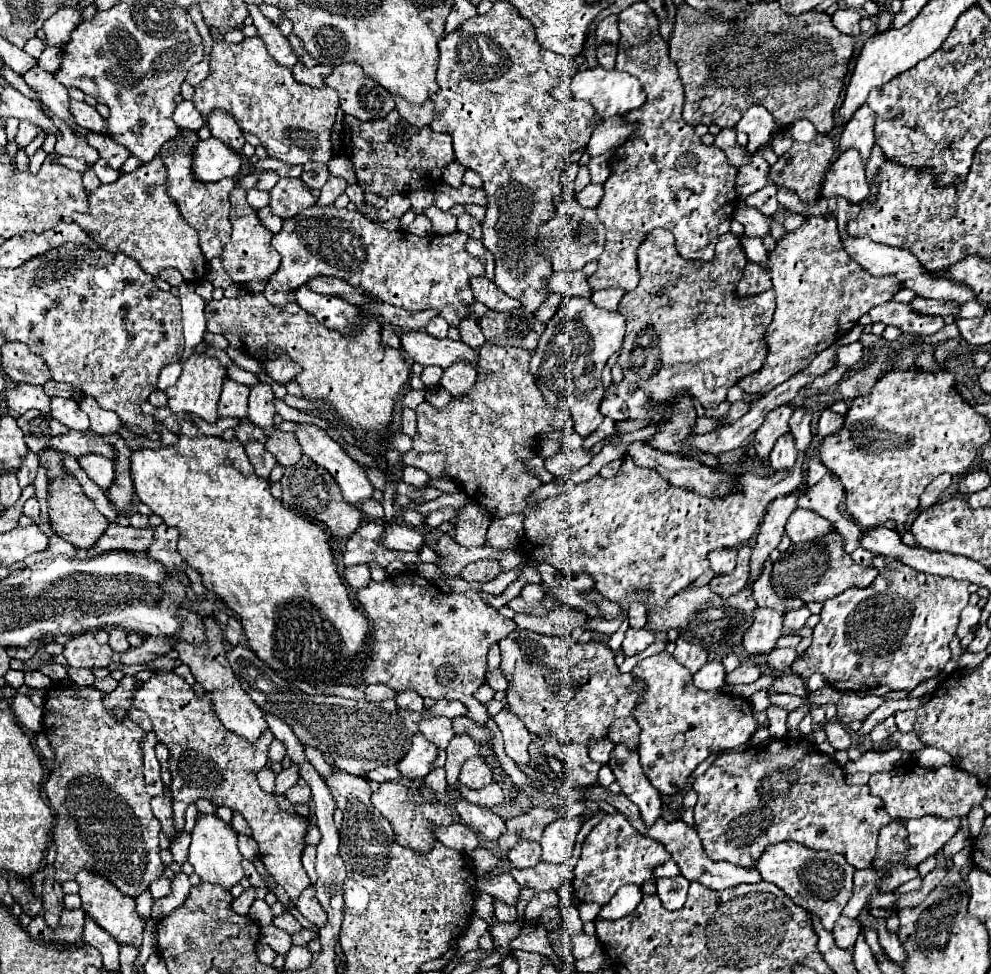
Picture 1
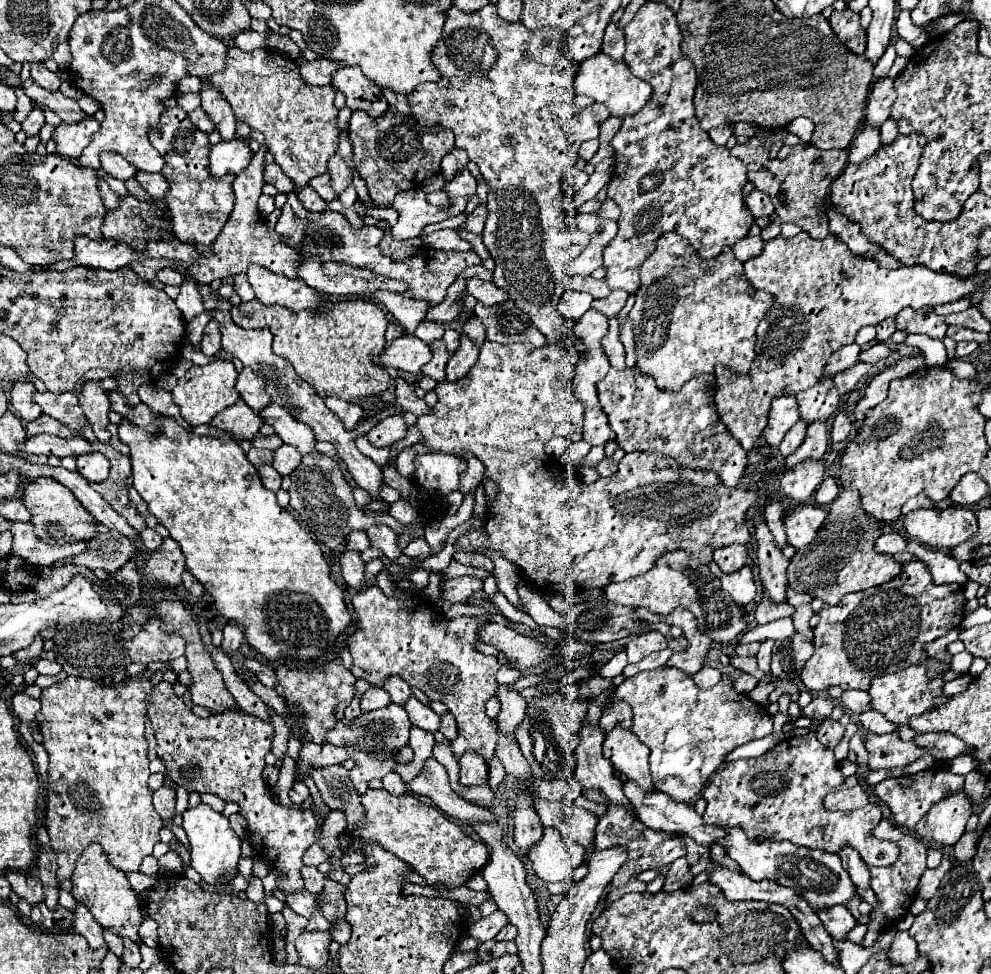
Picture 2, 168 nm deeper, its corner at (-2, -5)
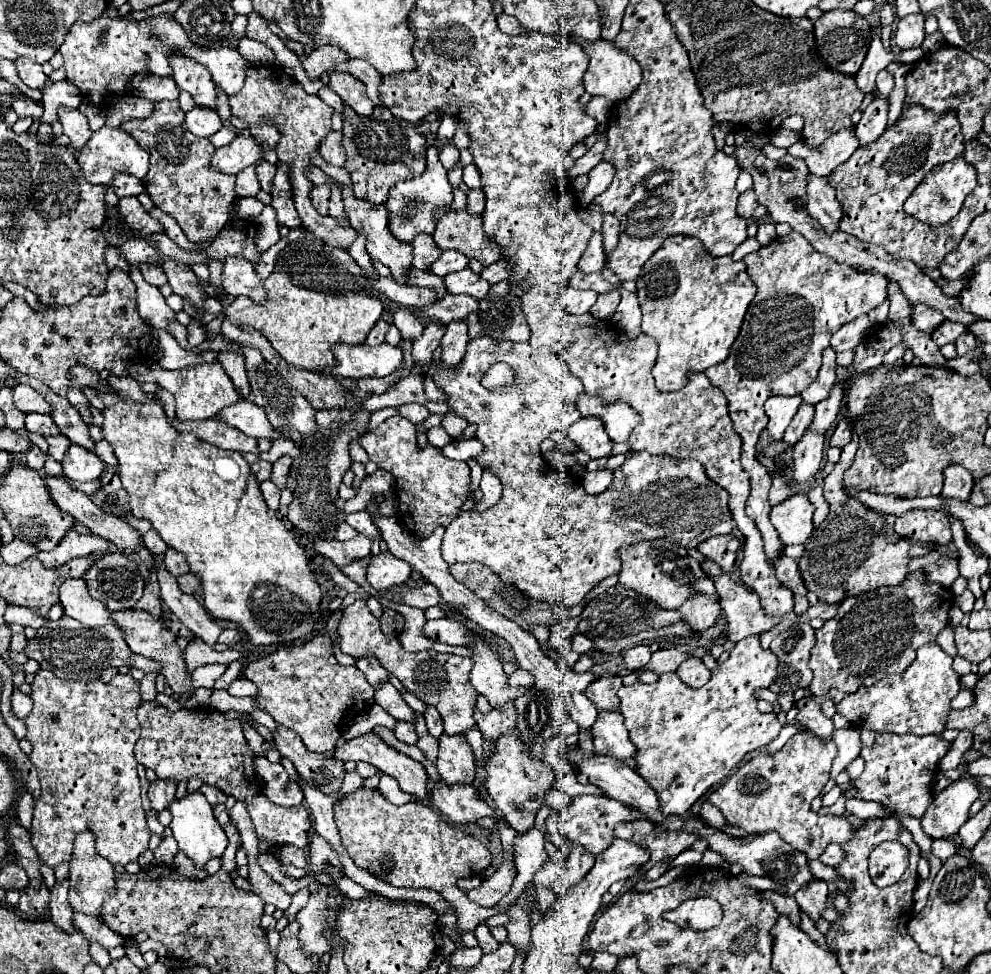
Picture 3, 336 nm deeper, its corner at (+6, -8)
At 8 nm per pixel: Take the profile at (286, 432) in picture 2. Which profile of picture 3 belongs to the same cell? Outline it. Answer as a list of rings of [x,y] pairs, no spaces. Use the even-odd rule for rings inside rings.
[[[239,400],[239,402],[223,408],[217,414],[217,418],[221,418],[223,422],[231,424],[233,428],[237,428],[253,438],[267,438],[267,440],[279,438],[279,432],[271,426],[265,410],[249,400]]]

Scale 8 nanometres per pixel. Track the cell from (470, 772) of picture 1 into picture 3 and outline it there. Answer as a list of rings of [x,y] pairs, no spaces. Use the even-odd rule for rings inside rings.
[[[447,736],[439,738],[439,760],[437,770],[445,784],[473,784],[475,780],[475,758],[473,750],[463,736]]]

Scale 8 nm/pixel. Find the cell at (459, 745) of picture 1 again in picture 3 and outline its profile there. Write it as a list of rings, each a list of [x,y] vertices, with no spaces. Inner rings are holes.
[[[355,600],[351,606],[343,610],[343,620],[339,626],[339,646],[341,652],[353,658],[377,658],[379,664],[399,678],[403,686],[423,700],[427,706],[435,706],[443,718],[445,734],[449,736],[465,736],[473,726],[477,726],[473,718],[473,708],[477,700],[477,692],[469,682],[469,672],[473,668],[471,658],[455,656],[455,654],[441,654],[435,650],[421,650],[421,652],[407,652],[399,638],[385,636],[381,630],[381,620],[371,614],[365,600]]]

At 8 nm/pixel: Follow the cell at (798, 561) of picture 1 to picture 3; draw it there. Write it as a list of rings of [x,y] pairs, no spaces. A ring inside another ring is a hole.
[[[857,434],[851,442],[841,448],[841,458],[835,468],[825,476],[823,496],[829,504],[827,518],[815,528],[811,538],[805,544],[803,556],[797,560],[799,574],[809,592],[815,592],[821,602],[837,604],[847,596],[879,588],[879,586],[897,586],[909,574],[909,548],[907,538],[901,538],[893,530],[893,514],[877,514],[857,498],[845,492],[843,474],[851,466],[851,460],[857,452]]]

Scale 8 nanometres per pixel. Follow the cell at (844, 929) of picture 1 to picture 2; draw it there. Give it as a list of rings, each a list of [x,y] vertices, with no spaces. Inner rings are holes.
[[[835,905],[831,909],[819,909],[817,915],[833,939],[845,939],[847,931],[855,927],[855,917],[849,913],[847,907]]]

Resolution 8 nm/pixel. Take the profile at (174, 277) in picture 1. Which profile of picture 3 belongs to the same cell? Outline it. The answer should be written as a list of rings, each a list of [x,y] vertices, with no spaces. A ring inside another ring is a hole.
[[[143,266],[143,268],[139,268],[139,270],[141,270],[143,278],[145,278],[149,284],[153,284],[153,286],[163,286],[163,284],[167,284],[167,276],[165,276],[165,272],[163,272],[161,268]]]

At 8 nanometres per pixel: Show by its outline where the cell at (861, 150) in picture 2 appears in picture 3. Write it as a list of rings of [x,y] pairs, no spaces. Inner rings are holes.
[[[873,100],[865,108],[863,118],[855,126],[855,136],[859,140],[859,148],[869,146],[883,134],[883,130],[887,128],[887,108],[889,108],[887,100]]]

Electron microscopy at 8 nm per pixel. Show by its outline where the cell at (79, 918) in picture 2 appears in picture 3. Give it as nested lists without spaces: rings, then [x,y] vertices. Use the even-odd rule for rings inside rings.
[[[65,880],[63,884],[55,884],[51,888],[51,902],[49,902],[49,916],[51,920],[65,930],[67,934],[75,932],[75,924],[73,924],[73,912],[71,906],[67,902],[67,890],[69,890],[69,880]]]

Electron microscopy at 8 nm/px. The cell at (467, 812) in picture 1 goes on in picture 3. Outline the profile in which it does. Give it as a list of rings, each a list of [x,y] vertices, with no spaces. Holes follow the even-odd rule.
[[[373,732],[363,734],[363,736],[357,736],[357,738],[345,742],[341,748],[335,748],[333,758],[335,758],[335,760],[341,760],[341,762],[347,762],[347,760],[353,760],[353,762],[359,762],[359,760],[369,762],[369,764],[377,766],[383,774],[393,776],[393,778],[399,782],[399,786],[401,786],[403,792],[415,796],[415,798],[417,798],[419,802],[423,802],[423,804],[431,804],[431,790],[427,790],[427,778],[429,778],[429,776],[427,776],[425,766],[423,766],[421,762],[417,762],[417,760],[413,760],[413,758],[409,758],[409,756],[405,756],[405,754],[393,750],[393,748],[389,748],[389,746],[387,746],[377,734],[373,734]]]

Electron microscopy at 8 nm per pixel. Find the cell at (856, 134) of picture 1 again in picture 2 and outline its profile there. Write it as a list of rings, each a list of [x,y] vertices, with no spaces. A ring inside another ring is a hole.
[[[879,79],[869,105],[865,109],[865,123],[869,127],[881,127],[883,121],[889,117],[891,113],[891,105],[895,103],[895,87],[893,87],[893,79]]]

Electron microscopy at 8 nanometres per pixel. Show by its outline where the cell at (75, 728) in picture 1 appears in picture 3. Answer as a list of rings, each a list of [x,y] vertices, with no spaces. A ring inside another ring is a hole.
[[[39,670],[31,688],[33,712],[25,718],[25,724],[27,740],[33,744],[29,758],[35,764],[41,782],[41,796],[35,802],[31,836],[41,860],[49,868],[57,868],[59,864],[69,862],[75,836],[83,830],[91,830],[95,834],[97,852],[111,864],[127,866],[129,862],[137,862],[137,858],[147,850],[151,838],[147,818],[141,808],[141,782],[133,754],[141,730],[137,720],[137,708],[141,704],[139,680],[135,680],[131,674],[117,674],[107,684],[101,680],[73,682],[57,678],[51,670]]]

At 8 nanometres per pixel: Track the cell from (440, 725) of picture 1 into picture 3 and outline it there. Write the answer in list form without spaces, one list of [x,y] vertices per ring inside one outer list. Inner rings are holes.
[[[383,684],[383,688],[377,688],[375,702],[383,710],[387,710],[395,720],[409,720],[409,722],[417,720],[417,714],[407,706],[407,702],[401,698],[401,692],[393,684]]]

